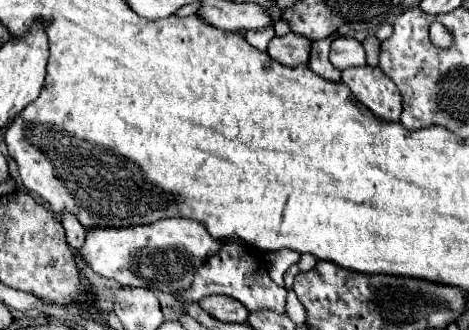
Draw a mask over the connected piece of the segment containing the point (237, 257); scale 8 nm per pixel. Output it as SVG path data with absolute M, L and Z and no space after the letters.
M224 243L222 249L212 255L212 259L206 259L204 267L200 267L200 271L196 271L196 279L192 281L192 287L184 289L180 295L190 301L190 303L198 303L200 299L208 297L208 295L228 295L238 299L242 305L246 305L250 311L256 309L272 309L272 311L280 311L284 313L284 305L286 305L286 289L278 287L268 271L264 267L254 269L256 255L254 255L254 247L244 245L244 243Z

